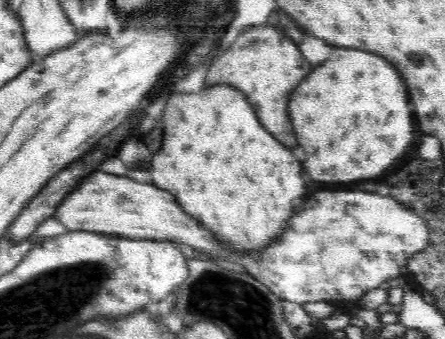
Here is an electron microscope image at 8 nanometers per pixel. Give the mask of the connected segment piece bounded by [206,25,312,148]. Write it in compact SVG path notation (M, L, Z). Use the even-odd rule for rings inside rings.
M263 25L252 26L236 37L236 40L222 53L208 70L206 84L230 84L240 88L248 102L256 108L260 122L272 136L284 146L296 146L296 136L288 120L288 100L294 88L304 80L302 76L312 72L312 64L303 58L298 45L284 36L284 28Z

